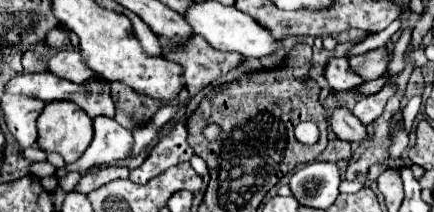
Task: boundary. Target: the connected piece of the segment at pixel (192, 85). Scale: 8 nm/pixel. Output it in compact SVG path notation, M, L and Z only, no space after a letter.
M198 35L164 57L184 67L186 89L190 95L188 101L206 85L218 81L222 75L226 75L230 69L236 69L244 61L244 57L238 53L222 53L218 49L212 49L212 45L208 45L208 41Z

